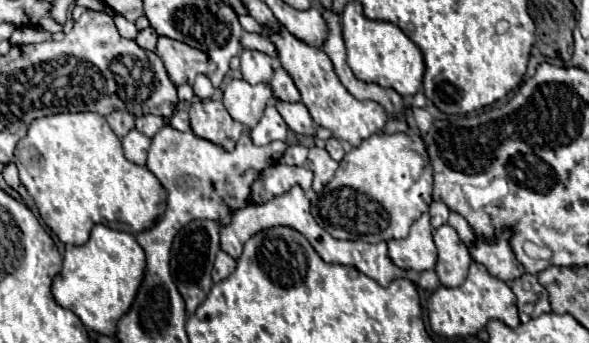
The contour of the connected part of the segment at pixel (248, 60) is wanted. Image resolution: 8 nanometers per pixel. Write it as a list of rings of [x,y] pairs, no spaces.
[[[244,49],[240,53],[240,71],[242,77],[256,85],[256,83],[268,83],[272,77],[272,59],[266,53]]]

